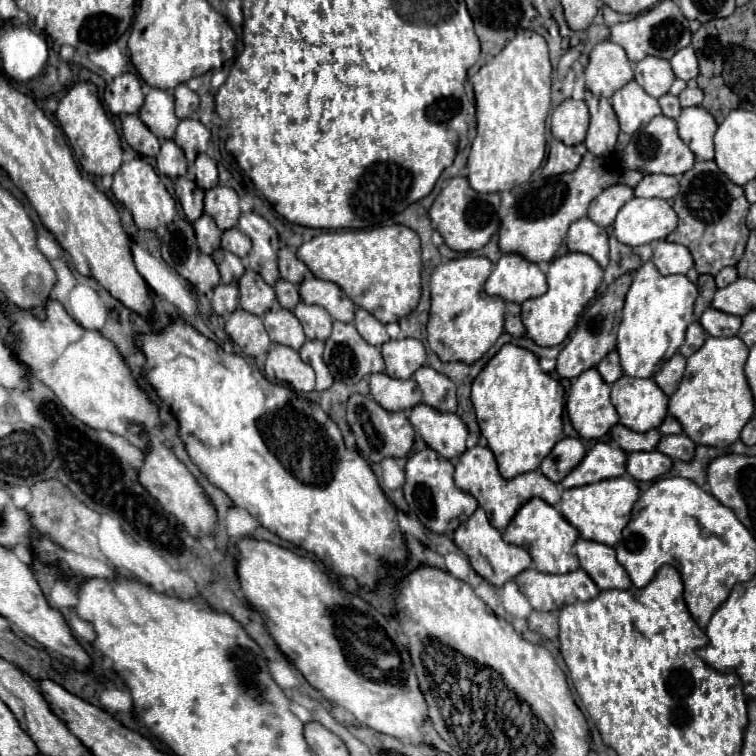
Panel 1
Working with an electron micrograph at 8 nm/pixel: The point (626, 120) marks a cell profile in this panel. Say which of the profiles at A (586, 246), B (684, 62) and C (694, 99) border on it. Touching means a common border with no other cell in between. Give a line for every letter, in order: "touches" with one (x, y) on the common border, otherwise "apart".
A: apart
B: apart
C: apart

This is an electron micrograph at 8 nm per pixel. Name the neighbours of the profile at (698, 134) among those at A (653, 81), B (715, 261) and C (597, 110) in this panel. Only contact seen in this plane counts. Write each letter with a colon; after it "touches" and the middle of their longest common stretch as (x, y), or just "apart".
A: apart
B: touches (704, 159)
C: apart

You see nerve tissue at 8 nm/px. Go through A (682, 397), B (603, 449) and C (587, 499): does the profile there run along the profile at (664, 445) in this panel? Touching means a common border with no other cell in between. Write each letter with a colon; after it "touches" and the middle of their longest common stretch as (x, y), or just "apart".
A: touches (691, 439)
B: apart
C: apart

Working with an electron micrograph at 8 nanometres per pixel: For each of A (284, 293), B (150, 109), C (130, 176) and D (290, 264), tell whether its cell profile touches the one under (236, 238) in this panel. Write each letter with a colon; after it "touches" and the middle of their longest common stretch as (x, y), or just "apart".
A: apart
B: apart
C: apart
D: apart

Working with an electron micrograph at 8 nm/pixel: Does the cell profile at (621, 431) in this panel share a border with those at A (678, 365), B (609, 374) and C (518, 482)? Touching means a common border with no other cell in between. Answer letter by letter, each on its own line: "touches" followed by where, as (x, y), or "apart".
A: apart
B: apart
C: apart

